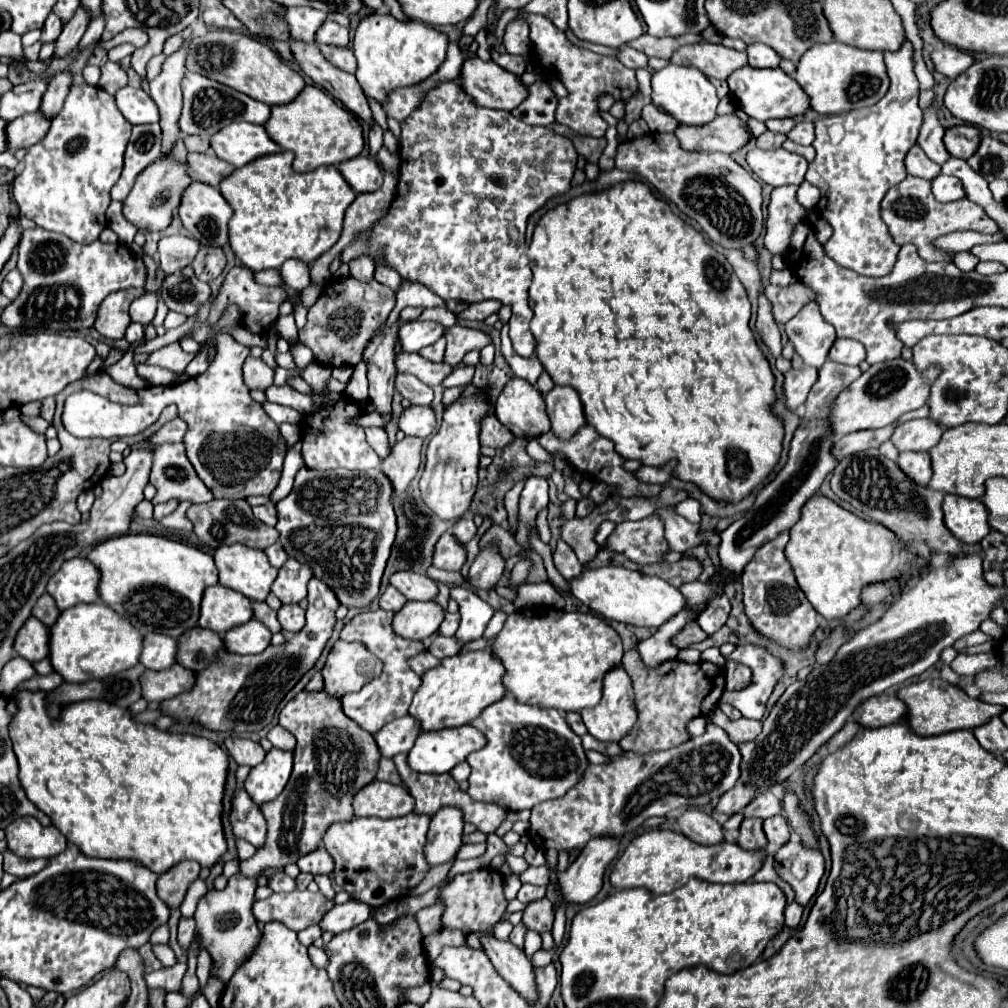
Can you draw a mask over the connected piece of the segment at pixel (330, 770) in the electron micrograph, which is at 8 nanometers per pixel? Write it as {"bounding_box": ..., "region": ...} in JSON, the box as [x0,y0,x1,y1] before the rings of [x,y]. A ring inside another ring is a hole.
{"bounding_box":[240,692,382,876],"region":[[[324,692],[296,694],[280,712],[278,722],[280,722],[280,726],[284,726],[286,730],[290,730],[296,736],[298,746],[294,750],[294,770],[292,770],[292,776],[290,776],[284,792],[276,800],[260,804],[260,810],[268,822],[266,846],[260,848],[250,860],[240,862],[240,872],[244,876],[254,876],[268,866],[278,868],[278,866],[296,862],[300,856],[304,856],[320,846],[330,824],[352,820],[354,818],[352,800],[366,784],[376,780],[376,772],[378,772],[380,758],[382,758],[374,738],[366,730],[356,726],[356,722],[352,722],[348,716],[344,716],[344,712],[340,712],[338,698],[332,698]]]}

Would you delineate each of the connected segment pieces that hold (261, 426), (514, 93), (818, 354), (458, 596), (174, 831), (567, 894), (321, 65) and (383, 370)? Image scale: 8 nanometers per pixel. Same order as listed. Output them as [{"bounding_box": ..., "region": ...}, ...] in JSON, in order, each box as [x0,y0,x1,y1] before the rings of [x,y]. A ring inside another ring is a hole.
[{"bounding_box":[138,334,286,500],"region":[[[222,334],[216,338],[218,342],[218,354],[212,366],[194,378],[188,378],[180,384],[172,386],[148,386],[138,390],[142,406],[148,406],[148,402],[164,402],[164,404],[176,404],[178,416],[188,424],[188,430],[184,434],[184,446],[186,456],[192,462],[198,478],[212,490],[214,498],[226,498],[226,500],[238,500],[248,498],[254,494],[266,494],[270,496],[280,480],[282,462],[286,456],[286,440],[282,438],[278,424],[264,412],[262,404],[258,404],[252,396],[248,386],[242,380],[242,364],[250,352],[250,348],[238,344],[230,336]]]},{"bounding_box":[460,56,526,110],"region":[[[478,56],[466,58],[460,70],[460,86],[464,92],[476,102],[476,106],[482,108],[494,108],[494,110],[514,110],[524,98],[526,98],[526,86],[510,72],[500,68],[496,62],[484,62]]]},{"bounding_box":[786,304,836,368],"region":[[[816,304],[804,306],[804,310],[800,310],[800,314],[786,324],[786,334],[794,344],[794,350],[802,356],[804,364],[814,368],[824,364],[828,350],[836,340],[832,324],[822,320]]]},{"bounding_box":[450,588,494,642],"region":[[[452,588],[450,596],[458,602],[460,616],[462,616],[456,638],[460,642],[478,640],[482,636],[482,632],[486,630],[494,610],[484,600],[480,600],[476,594],[472,594],[470,590],[464,590],[464,588]]]},{"bounding_box":[10,692,230,874],"region":[[[44,692],[18,694],[18,714],[12,718],[10,738],[28,800],[50,816],[70,844],[88,858],[132,860],[154,874],[164,874],[182,860],[196,860],[200,866],[212,868],[226,854],[222,800],[230,758],[218,744],[134,722],[128,710],[108,706],[108,702],[76,702],[62,710],[60,720],[52,720],[44,712],[44,696]]]},{"bounding_box":[556,838,618,904],"region":[[[594,838],[594,842],[588,842],[588,846],[582,850],[582,854],[576,858],[576,862],[570,864],[566,872],[560,872],[556,867],[558,880],[560,880],[560,892],[564,896],[566,904],[586,904],[594,900],[594,896],[600,892],[604,884],[604,872],[610,866],[610,862],[618,854],[618,842],[612,838]]]},{"bounding_box":[290,38,374,126],"region":[[[290,38],[290,48],[300,70],[310,76],[316,86],[324,88],[330,96],[336,96],[346,110],[350,110],[354,116],[372,126],[374,118],[368,98],[364,98],[364,92],[360,90],[360,84],[354,74],[344,74],[342,70],[336,70],[330,62],[324,60],[318,46],[308,46]]]},{"bounding_box":[364,324,398,416],"region":[[[398,324],[390,330],[384,326],[376,332],[372,342],[368,344],[364,358],[370,362],[368,366],[368,382],[370,382],[370,402],[380,416],[392,414],[392,394],[394,394],[394,340],[396,340]]]}]

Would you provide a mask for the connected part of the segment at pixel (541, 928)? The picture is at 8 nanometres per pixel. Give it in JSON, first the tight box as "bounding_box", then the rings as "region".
{"bounding_box":[524,898,554,934],"region":[[[544,898],[544,902],[532,902],[532,906],[526,906],[524,910],[524,926],[526,930],[534,930],[538,934],[550,932],[554,922],[552,902]]]}

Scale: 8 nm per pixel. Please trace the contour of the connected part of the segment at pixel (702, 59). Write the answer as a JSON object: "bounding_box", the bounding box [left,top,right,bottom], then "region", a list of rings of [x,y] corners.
{"bounding_box":[670,40,748,80],"region":[[[704,40],[698,44],[680,46],[672,54],[670,62],[680,66],[694,66],[708,78],[718,78],[718,80],[726,80],[734,70],[748,64],[746,52],[738,52],[722,44],[710,44]]]}

